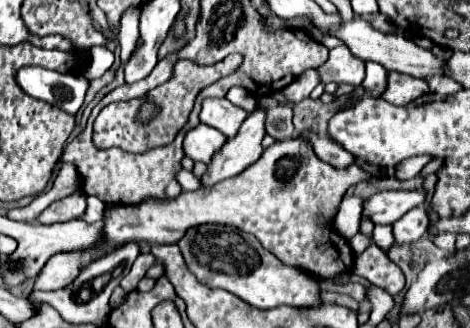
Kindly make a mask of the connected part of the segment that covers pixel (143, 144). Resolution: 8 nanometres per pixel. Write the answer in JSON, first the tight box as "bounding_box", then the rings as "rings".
{"bounding_box":[93,55,241,153],"rings":[[[229,55],[225,61],[221,61],[219,65],[213,67],[199,67],[193,61],[177,61],[175,65],[175,73],[173,79],[167,85],[159,85],[155,89],[151,89],[148,93],[149,99],[155,103],[157,111],[152,119],[147,123],[141,123],[137,119],[137,112],[143,101],[132,99],[128,102],[114,102],[104,107],[104,117],[95,119],[95,133],[93,133],[93,141],[97,149],[109,149],[109,147],[119,147],[123,151],[131,153],[143,153],[155,145],[167,145],[175,139],[175,133],[187,123],[187,117],[193,109],[195,97],[199,93],[199,89],[211,85],[213,81],[217,81],[219,77],[225,77],[227,73],[233,73],[239,65],[241,65],[241,55]]]}

